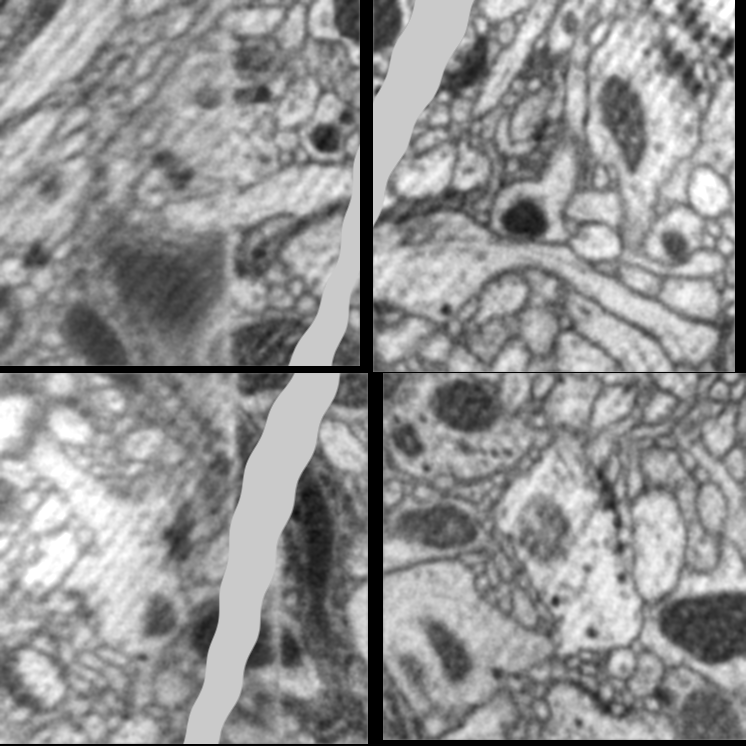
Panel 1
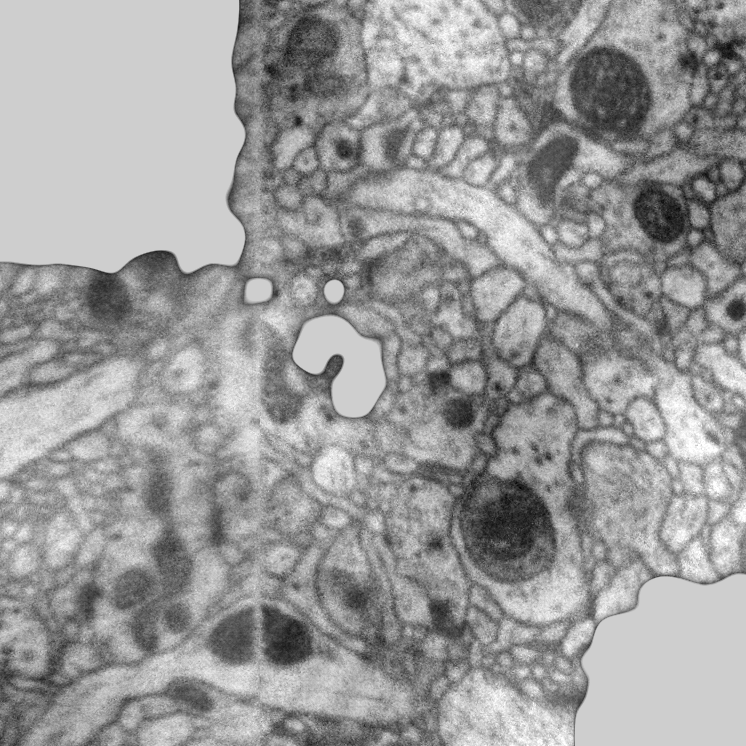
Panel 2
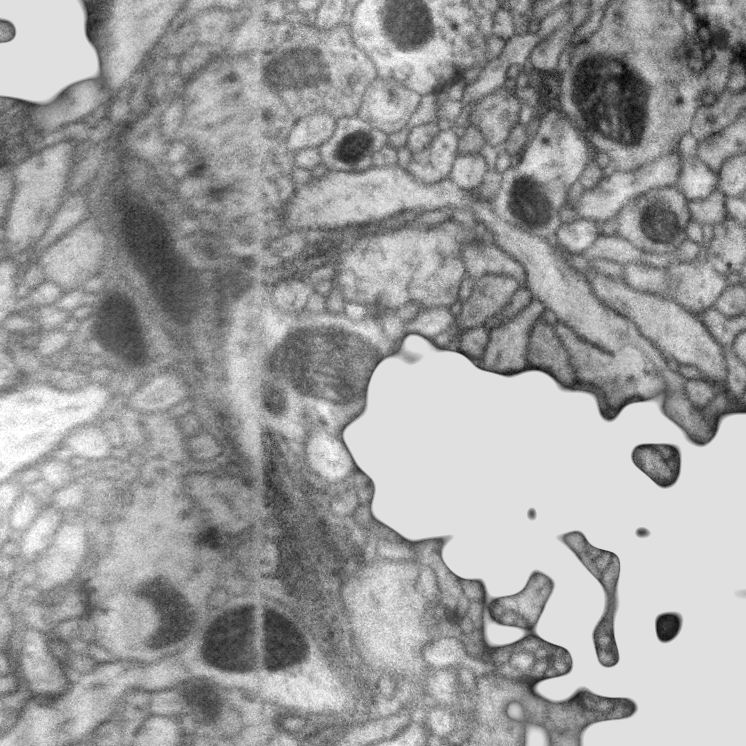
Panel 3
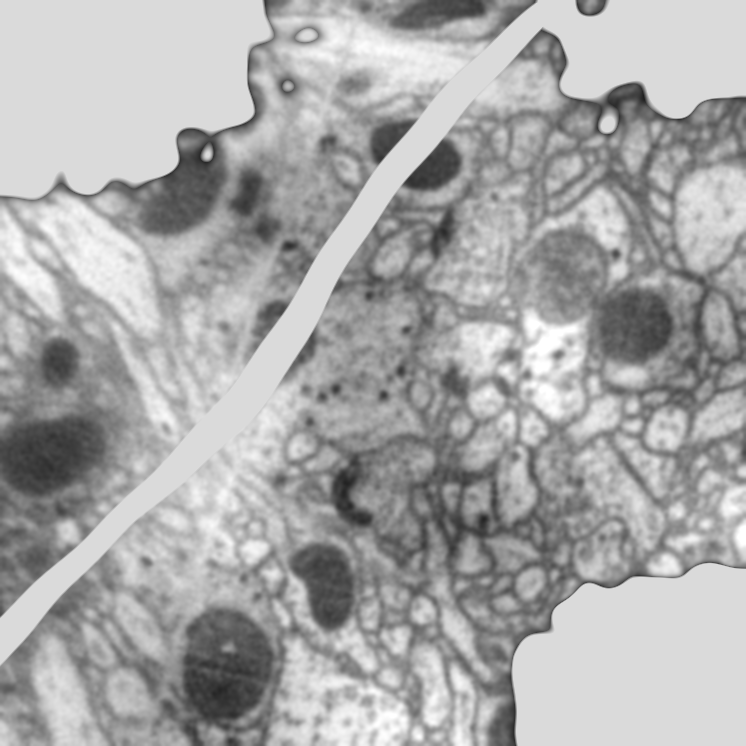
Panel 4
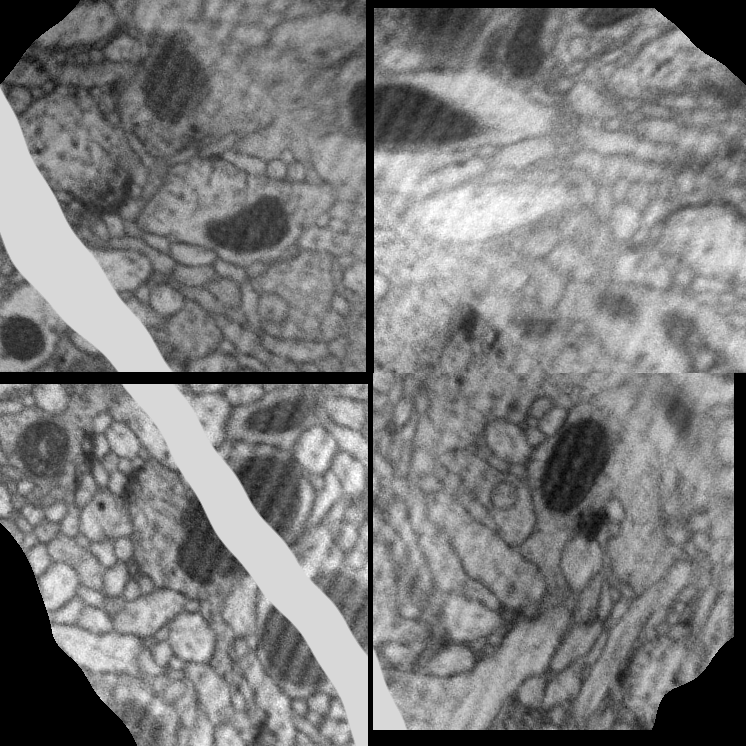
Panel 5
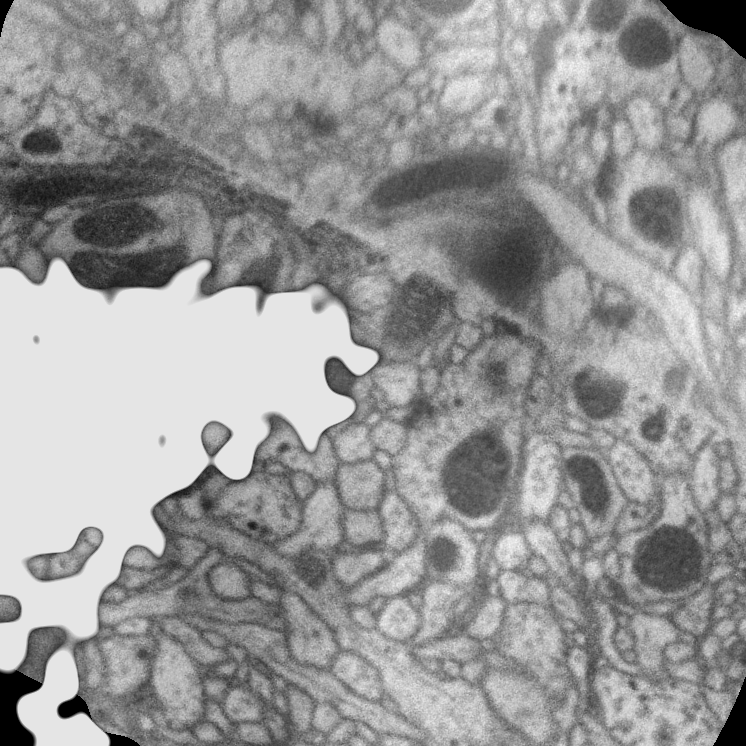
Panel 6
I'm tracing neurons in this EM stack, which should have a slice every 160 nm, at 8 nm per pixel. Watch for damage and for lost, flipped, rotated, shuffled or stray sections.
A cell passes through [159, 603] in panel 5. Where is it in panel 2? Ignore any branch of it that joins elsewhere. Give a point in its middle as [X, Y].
[615, 380]

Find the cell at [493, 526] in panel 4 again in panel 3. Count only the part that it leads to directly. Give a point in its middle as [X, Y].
[491, 294]

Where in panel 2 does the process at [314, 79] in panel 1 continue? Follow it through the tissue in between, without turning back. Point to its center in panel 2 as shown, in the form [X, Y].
[290, 143]

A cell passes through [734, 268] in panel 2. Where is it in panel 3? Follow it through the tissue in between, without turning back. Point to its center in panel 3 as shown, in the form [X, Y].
[697, 285]

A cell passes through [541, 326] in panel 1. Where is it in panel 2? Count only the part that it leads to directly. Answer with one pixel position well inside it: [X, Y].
[564, 369]

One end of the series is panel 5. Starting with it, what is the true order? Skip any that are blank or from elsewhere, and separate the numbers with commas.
5, 4, 2, 3, 1, 6

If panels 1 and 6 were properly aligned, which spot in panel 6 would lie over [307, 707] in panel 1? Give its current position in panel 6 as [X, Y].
[126, 141]

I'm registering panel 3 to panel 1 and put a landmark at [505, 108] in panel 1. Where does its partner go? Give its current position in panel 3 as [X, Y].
[492, 102]

